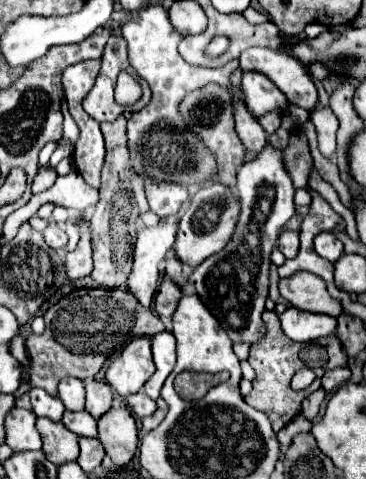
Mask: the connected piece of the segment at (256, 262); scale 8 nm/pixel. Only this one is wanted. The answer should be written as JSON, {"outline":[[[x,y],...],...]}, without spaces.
{"outline":[[[266,145],[256,161],[244,163],[238,171],[240,217],[230,243],[216,255],[200,263],[188,277],[196,295],[226,329],[228,337],[238,343],[254,345],[266,335],[262,321],[264,301],[270,287],[270,255],[278,245],[278,235],[294,215],[294,185],[282,163],[282,151]]]}

